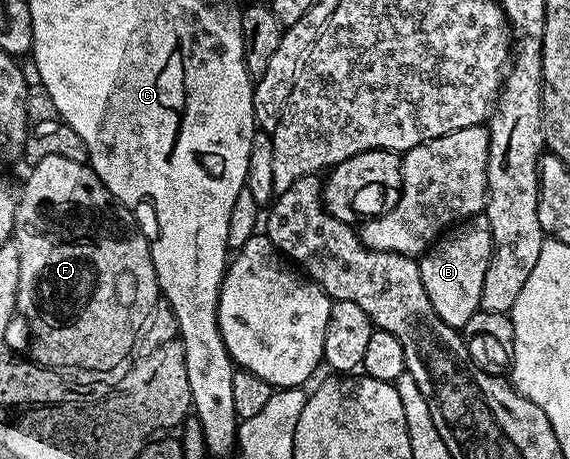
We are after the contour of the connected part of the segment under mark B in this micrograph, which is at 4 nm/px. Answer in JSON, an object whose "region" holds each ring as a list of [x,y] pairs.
{"region":[[[482,213],[458,223],[454,232],[440,237],[439,241],[418,259],[421,284],[425,284],[425,292],[429,292],[433,308],[437,316],[445,320],[445,324],[463,328],[471,317],[479,313],[481,287],[485,284],[491,247],[491,225],[486,213]]]}

